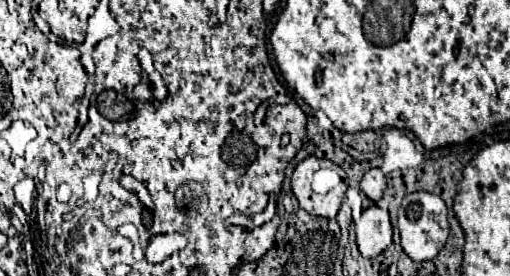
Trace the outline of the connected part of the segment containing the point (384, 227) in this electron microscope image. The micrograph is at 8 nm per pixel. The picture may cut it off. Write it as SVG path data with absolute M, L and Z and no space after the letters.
M372 205L356 223L356 243L364 257L376 257L392 245L392 225L386 209Z

